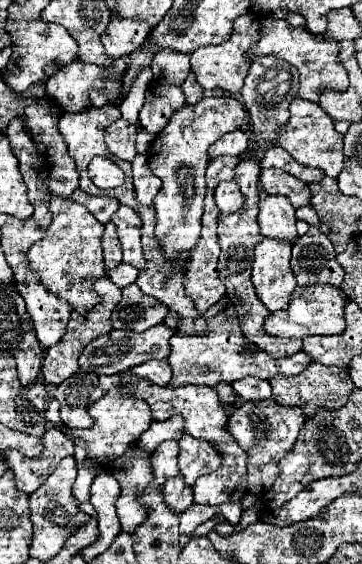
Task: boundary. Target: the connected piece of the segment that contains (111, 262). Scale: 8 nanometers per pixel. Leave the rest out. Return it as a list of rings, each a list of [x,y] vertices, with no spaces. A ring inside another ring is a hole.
[[[109,222],[105,226],[105,236],[101,238],[101,246],[103,246],[103,252],[105,252],[107,270],[117,268],[123,262],[123,258],[121,258],[121,244],[119,244],[119,238],[115,234],[115,224],[113,222]]]

